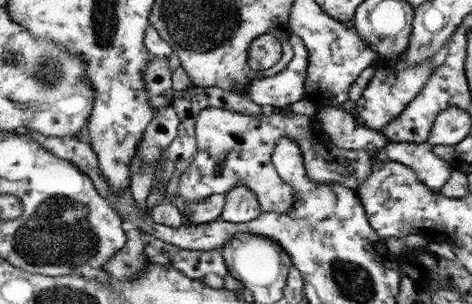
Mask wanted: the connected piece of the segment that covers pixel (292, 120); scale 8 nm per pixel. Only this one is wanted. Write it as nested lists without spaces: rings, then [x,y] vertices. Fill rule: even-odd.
[[[210,106],[200,111],[194,126],[198,151],[190,166],[180,175],[177,195],[189,205],[200,203],[211,195],[225,195],[236,185],[246,185],[258,197],[264,212],[286,213],[291,210],[295,202],[295,191],[289,183],[284,183],[280,179],[271,160],[274,148],[283,137],[289,137],[299,144],[308,177],[317,184],[341,183],[350,189],[357,190],[358,186],[370,175],[371,165],[374,162],[373,151],[367,151],[367,149],[354,151],[338,147],[323,130],[318,118],[291,113],[287,111],[287,108],[264,106],[260,115],[242,115],[226,108]]]

